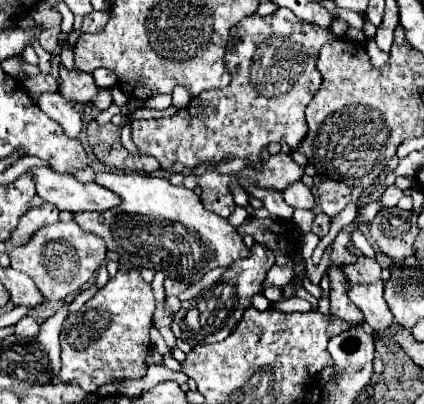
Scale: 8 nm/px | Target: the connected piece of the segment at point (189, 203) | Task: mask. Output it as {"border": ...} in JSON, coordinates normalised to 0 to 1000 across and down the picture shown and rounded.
{"border":[[[236,426],[231,455],[288,490],[288,510],[250,525],[175,530],[193,569],[212,569],[245,589],[259,619],[283,629],[283,649],[311,663],[358,663],[387,673],[406,693],[434,703],[472,698],[486,673],[505,663],[538,663],[566,639],[590,634],[561,569],[505,525],[491,525],[458,470],[439,460],[406,460],[392,441],[349,436],[330,426]]]}

